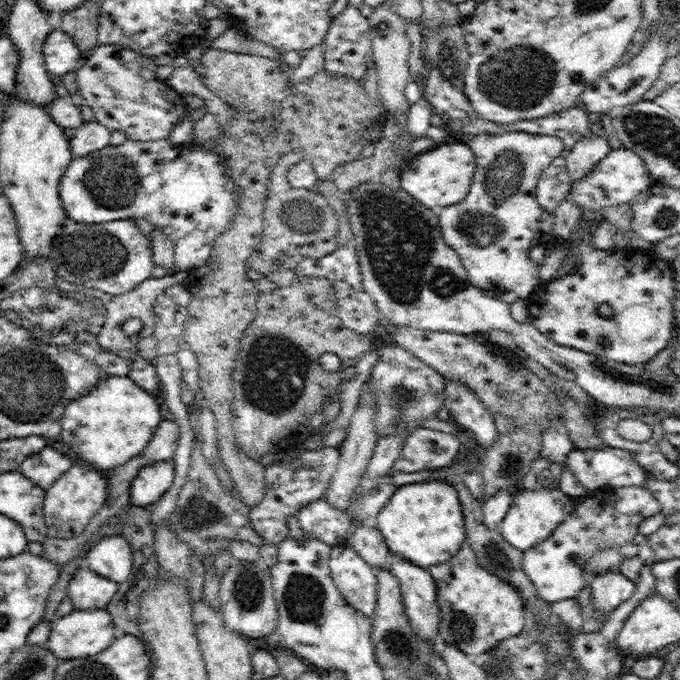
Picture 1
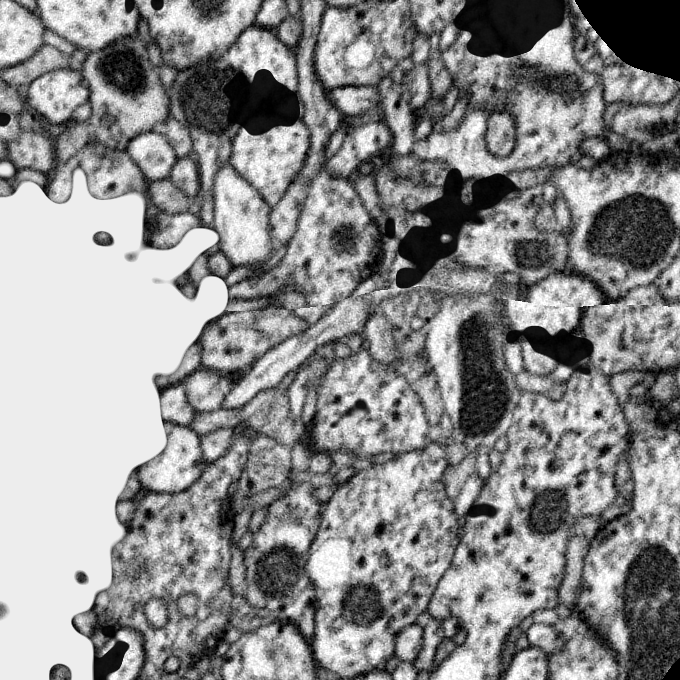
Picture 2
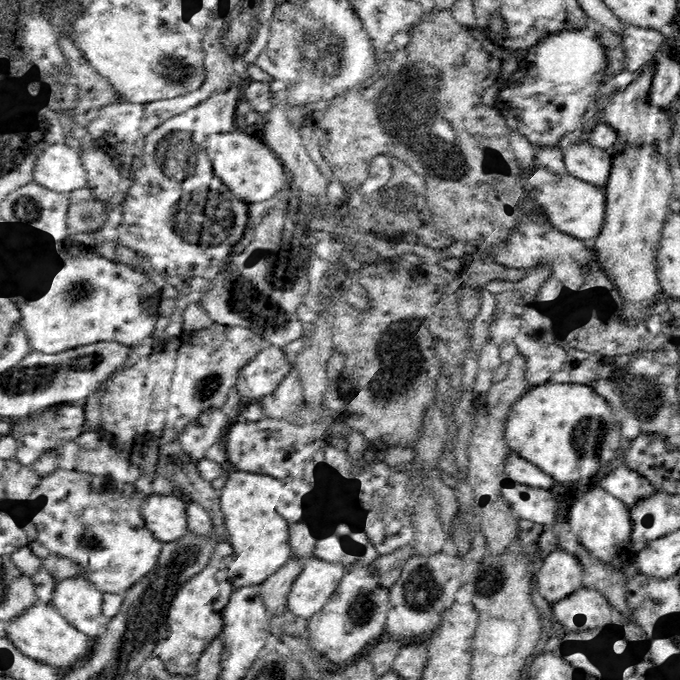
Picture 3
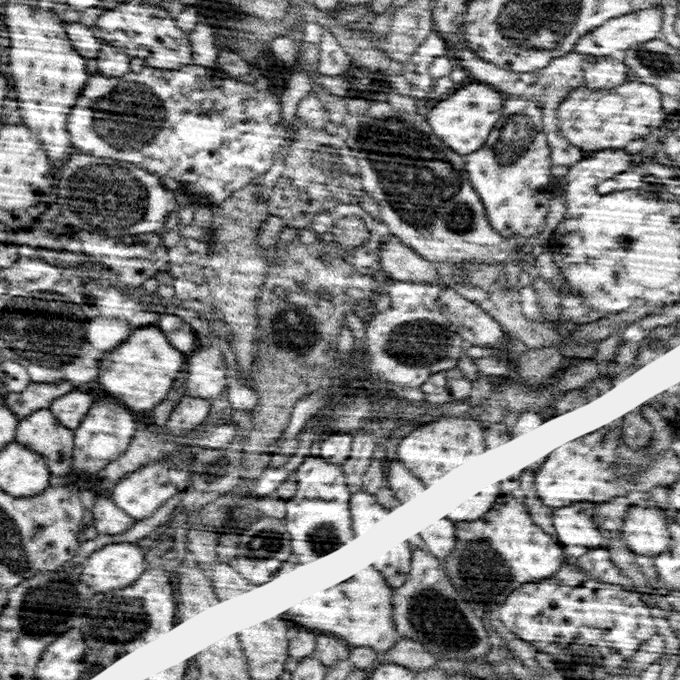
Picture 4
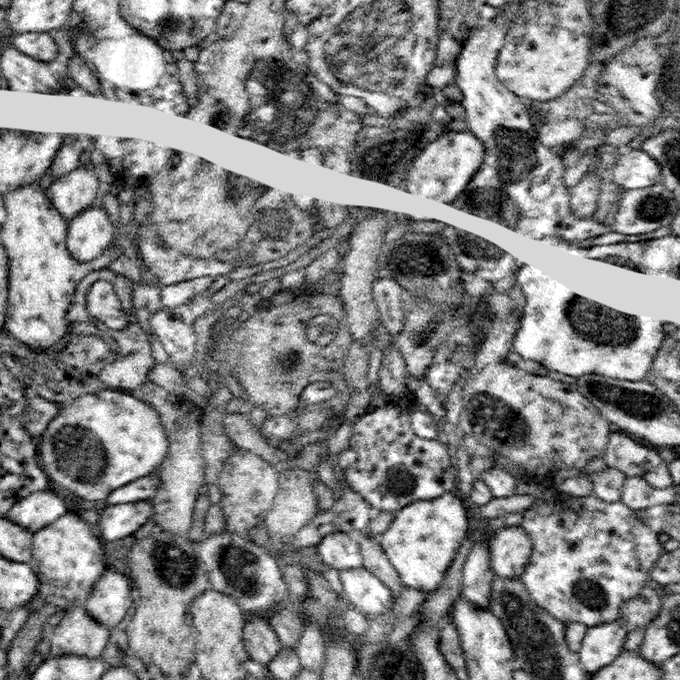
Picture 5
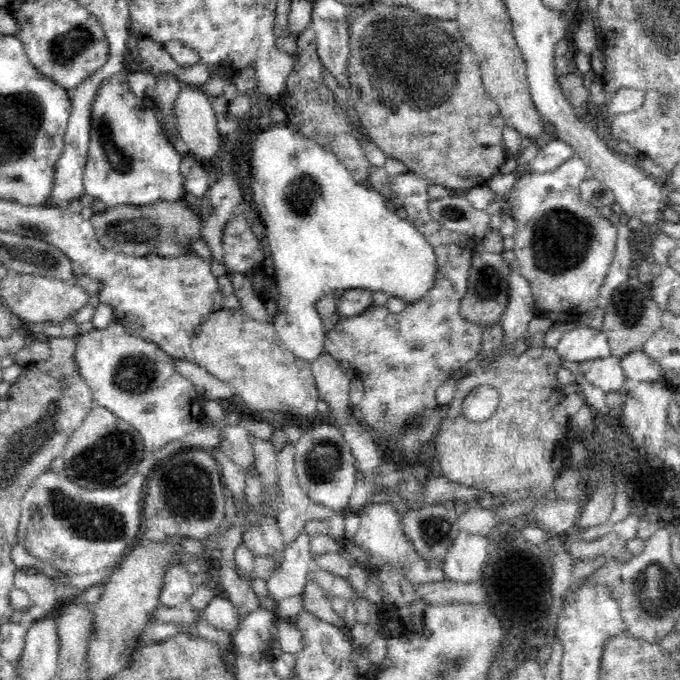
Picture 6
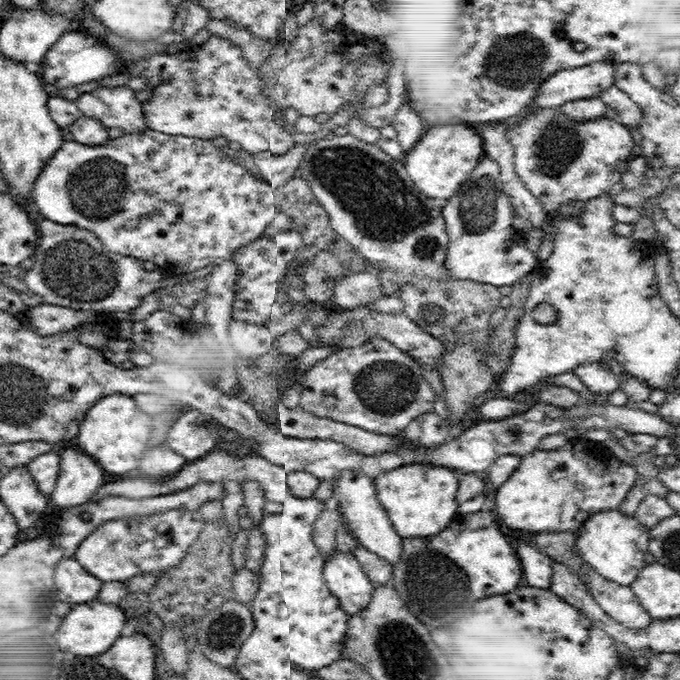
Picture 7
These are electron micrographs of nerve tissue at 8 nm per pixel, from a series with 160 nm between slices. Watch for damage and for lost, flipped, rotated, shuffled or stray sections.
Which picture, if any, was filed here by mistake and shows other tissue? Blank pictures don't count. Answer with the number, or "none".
6

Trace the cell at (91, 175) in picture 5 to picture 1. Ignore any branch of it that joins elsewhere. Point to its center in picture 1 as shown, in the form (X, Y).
(91, 137)

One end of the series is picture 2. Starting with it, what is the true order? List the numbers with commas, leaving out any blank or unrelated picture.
2, 7, 4, 1, 3, 5

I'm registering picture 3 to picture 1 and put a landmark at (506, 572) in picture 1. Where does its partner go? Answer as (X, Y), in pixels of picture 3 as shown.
(180, 563)

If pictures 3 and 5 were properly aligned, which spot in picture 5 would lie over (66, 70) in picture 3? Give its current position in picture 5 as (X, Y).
(621, 76)

